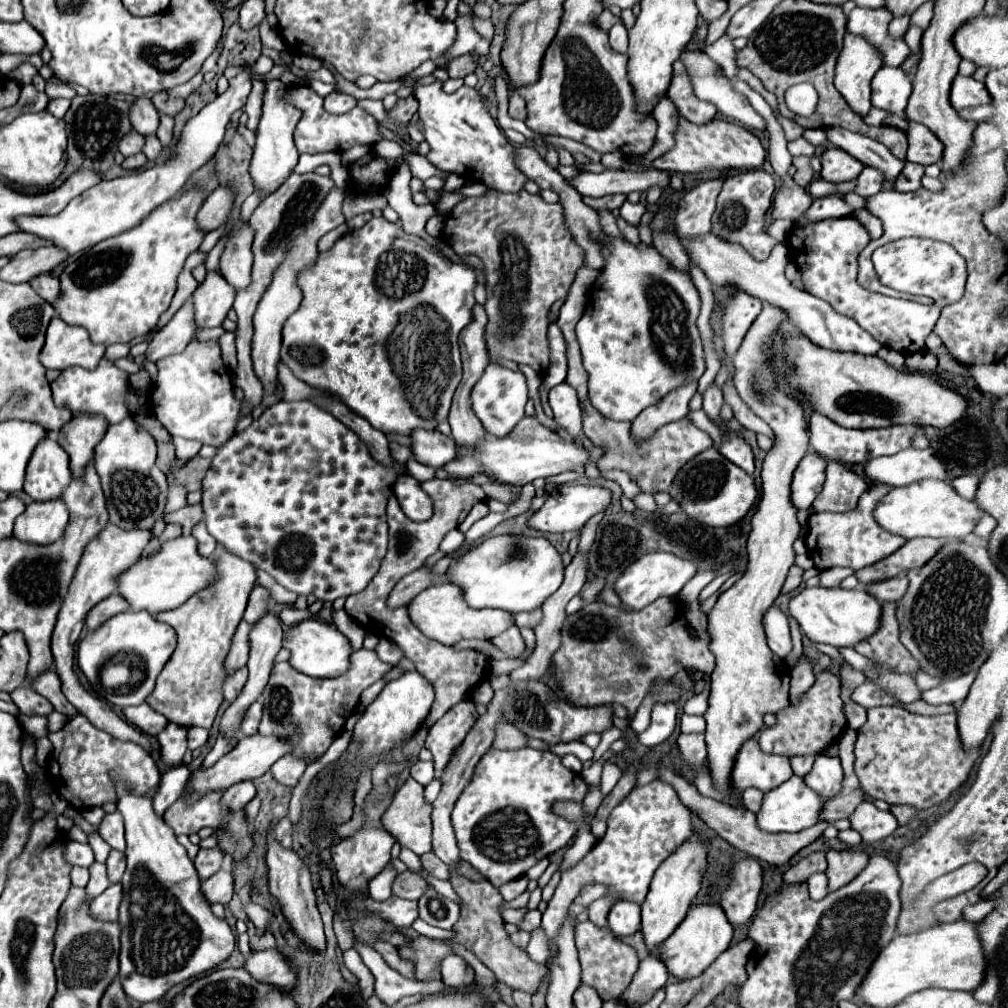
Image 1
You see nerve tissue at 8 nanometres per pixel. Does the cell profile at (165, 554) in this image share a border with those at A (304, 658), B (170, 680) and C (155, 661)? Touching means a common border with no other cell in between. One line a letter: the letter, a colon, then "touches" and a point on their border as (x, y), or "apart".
A: apart
B: touches (195, 592)
C: touches (141, 610)

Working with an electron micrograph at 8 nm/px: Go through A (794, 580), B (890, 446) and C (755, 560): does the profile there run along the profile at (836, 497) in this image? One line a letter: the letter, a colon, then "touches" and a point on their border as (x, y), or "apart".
A: apart
B: touches (838, 461)
C: apart

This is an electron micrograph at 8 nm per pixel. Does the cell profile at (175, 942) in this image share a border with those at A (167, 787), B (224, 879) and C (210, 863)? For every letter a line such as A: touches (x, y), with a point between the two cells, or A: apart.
A: touches (154, 808)
B: touches (202, 895)
C: touches (196, 871)

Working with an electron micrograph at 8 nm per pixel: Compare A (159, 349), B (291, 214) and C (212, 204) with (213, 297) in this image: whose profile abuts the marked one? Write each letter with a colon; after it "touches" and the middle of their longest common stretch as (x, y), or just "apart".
A: touches (194, 313)
B: touches (234, 299)
C: apart

